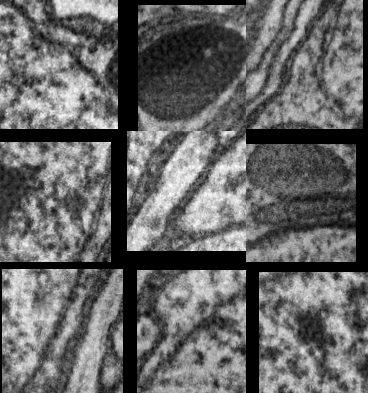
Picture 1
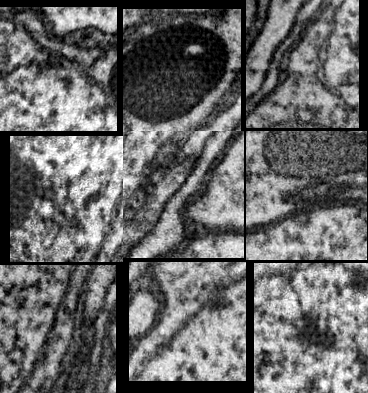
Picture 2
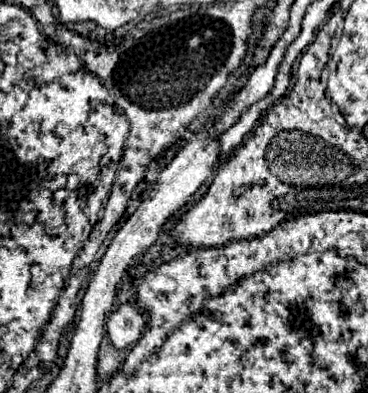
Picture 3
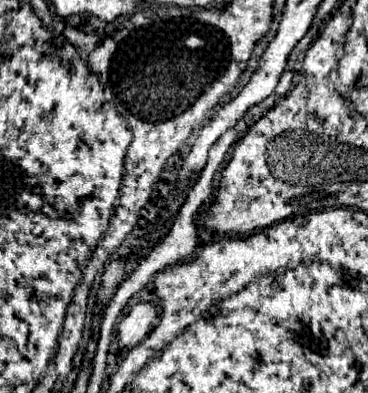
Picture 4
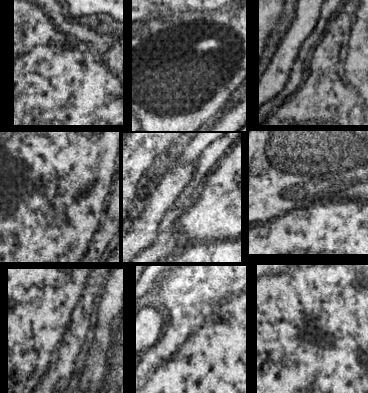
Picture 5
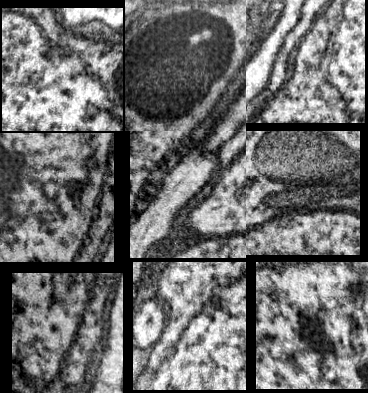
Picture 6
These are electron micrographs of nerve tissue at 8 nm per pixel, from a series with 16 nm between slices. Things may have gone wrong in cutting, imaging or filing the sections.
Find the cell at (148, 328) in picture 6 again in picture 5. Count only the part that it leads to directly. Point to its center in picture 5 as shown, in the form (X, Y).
(145, 331)

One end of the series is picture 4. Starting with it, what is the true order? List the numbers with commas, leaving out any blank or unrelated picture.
4, 2, 5, 6, 3, 1

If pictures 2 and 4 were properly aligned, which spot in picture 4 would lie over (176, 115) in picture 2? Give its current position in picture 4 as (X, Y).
(177, 113)

